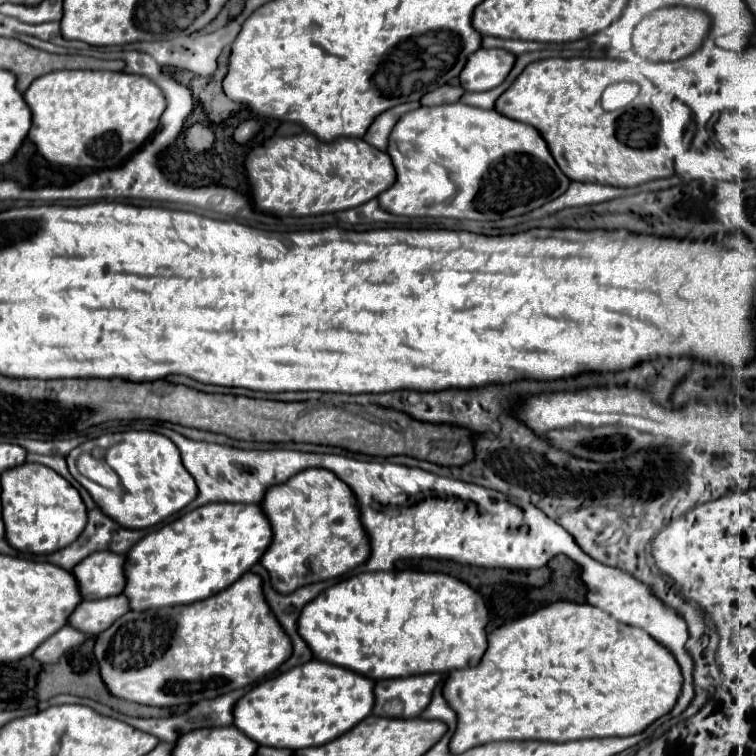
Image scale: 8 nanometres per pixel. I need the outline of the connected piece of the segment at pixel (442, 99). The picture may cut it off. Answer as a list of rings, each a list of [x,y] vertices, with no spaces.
[[[443,85],[427,95],[421,97],[421,105],[425,107],[433,107],[433,105],[443,105],[443,103],[455,103],[459,101],[459,97],[463,95],[461,87],[451,87],[451,85]]]

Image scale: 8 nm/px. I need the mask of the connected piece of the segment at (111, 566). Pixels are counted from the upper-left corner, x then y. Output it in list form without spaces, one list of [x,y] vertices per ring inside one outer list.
[[[93,553],[87,561],[79,561],[71,573],[77,579],[81,597],[103,599],[119,595],[125,587],[123,561],[125,557],[115,553]]]

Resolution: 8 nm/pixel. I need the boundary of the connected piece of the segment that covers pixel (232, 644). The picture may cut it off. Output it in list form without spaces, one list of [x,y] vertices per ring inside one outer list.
[[[245,573],[225,591],[191,605],[175,605],[149,609],[145,613],[129,611],[119,617],[109,629],[95,637],[93,655],[99,663],[99,673],[111,695],[151,707],[191,705],[203,699],[215,699],[233,689],[247,687],[267,673],[275,671],[291,655],[291,641],[265,605],[261,579],[255,573]]]

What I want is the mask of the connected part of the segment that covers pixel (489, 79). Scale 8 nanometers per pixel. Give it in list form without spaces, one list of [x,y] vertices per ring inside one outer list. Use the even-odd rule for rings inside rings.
[[[479,49],[471,53],[459,75],[465,91],[489,91],[505,81],[513,69],[515,55],[505,49]]]

